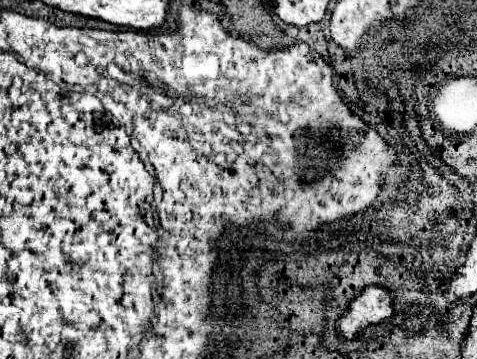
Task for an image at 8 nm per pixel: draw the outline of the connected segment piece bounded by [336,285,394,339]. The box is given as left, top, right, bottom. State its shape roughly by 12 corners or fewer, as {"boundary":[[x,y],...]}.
{"boundary":[[370,285],[336,331],[354,339],[366,325],[386,321],[394,309],[388,289]]}

